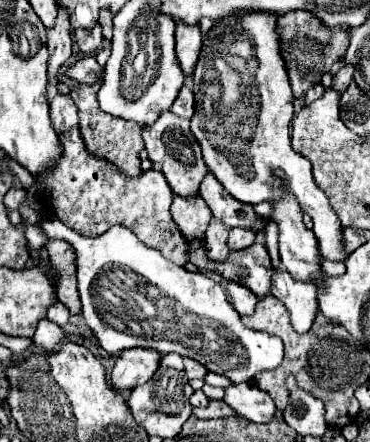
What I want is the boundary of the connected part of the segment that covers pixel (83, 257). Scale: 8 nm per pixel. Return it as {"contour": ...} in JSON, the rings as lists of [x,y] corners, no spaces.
{"contour":[[[44,215],[40,225],[50,239],[64,239],[74,247],[82,315],[106,353],[118,355],[120,351],[134,347],[148,347],[160,353],[178,353],[202,363],[212,373],[228,377],[232,383],[252,381],[258,371],[270,371],[282,363],[282,341],[270,333],[244,327],[240,315],[234,311],[234,307],[230,307],[228,295],[218,281],[200,271],[190,273],[168,261],[160,251],[142,245],[142,241],[136,239],[136,235],[126,227],[116,225],[104,235],[84,237],[62,225],[54,215]]]}

